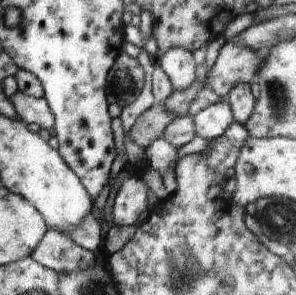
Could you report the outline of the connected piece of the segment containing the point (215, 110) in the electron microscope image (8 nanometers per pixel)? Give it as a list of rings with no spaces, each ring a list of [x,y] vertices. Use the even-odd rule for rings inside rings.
[[[226,99],[218,101],[192,117],[196,135],[208,141],[221,137],[233,124],[233,111]]]

